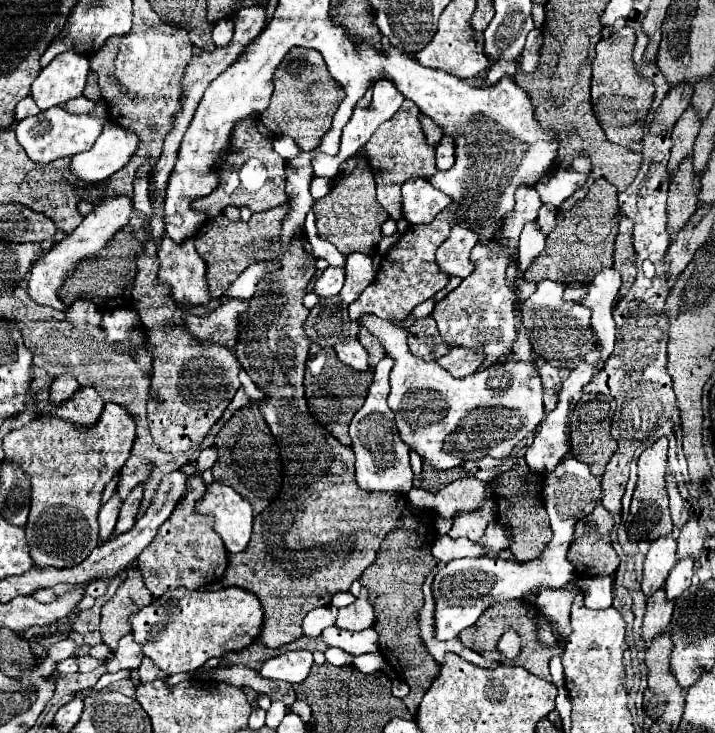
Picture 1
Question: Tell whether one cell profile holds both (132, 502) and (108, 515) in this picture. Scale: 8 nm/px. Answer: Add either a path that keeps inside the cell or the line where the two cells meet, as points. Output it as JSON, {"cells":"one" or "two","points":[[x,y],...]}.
{"cells":"two","points":[[113,536],[114,528],[116,527],[119,511],[122,507],[123,501]]}

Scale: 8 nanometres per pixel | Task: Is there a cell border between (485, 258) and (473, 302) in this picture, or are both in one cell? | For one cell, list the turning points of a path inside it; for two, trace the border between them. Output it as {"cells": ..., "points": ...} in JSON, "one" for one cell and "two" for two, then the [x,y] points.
{"cells":"one","points":[[476,280]]}

